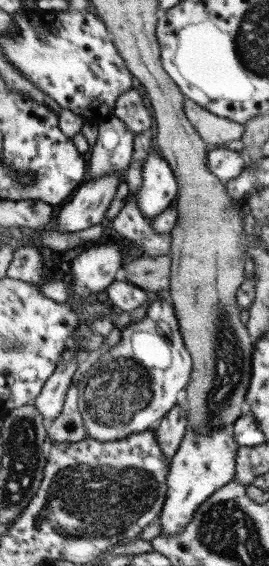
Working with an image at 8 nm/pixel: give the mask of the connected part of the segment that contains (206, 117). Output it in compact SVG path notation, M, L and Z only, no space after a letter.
M187 97L183 99L183 111L187 121L210 148L220 147L224 143L240 139L243 135L243 124L219 117Z

